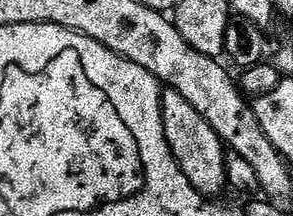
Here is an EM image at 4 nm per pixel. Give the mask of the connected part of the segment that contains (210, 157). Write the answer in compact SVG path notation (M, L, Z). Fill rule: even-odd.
M171 90L161 95L159 105L168 149L190 186L194 186L194 190L201 194L220 192L226 188L226 145L208 125L206 118L202 118L202 114L198 114L198 110L194 110L194 106L182 98L182 94Z

